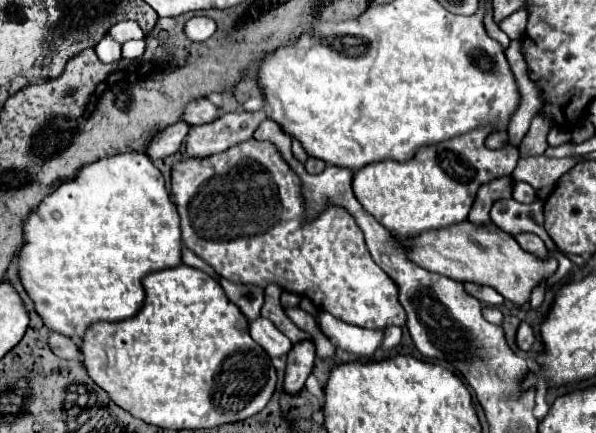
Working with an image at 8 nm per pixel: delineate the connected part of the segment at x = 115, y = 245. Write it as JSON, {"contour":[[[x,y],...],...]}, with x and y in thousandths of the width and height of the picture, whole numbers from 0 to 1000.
{"contour":[[[215,351],[178,360],[131,393],[124,416],[104,420],[81,448],[57,494],[40,513],[37,568],[30,577],[30,642],[57,697],[77,758],[114,781],[138,781],[158,744],[198,744],[221,734],[242,697],[238,642],[258,624],[302,610],[302,503],[285,462],[268,393],[245,356]]]}

